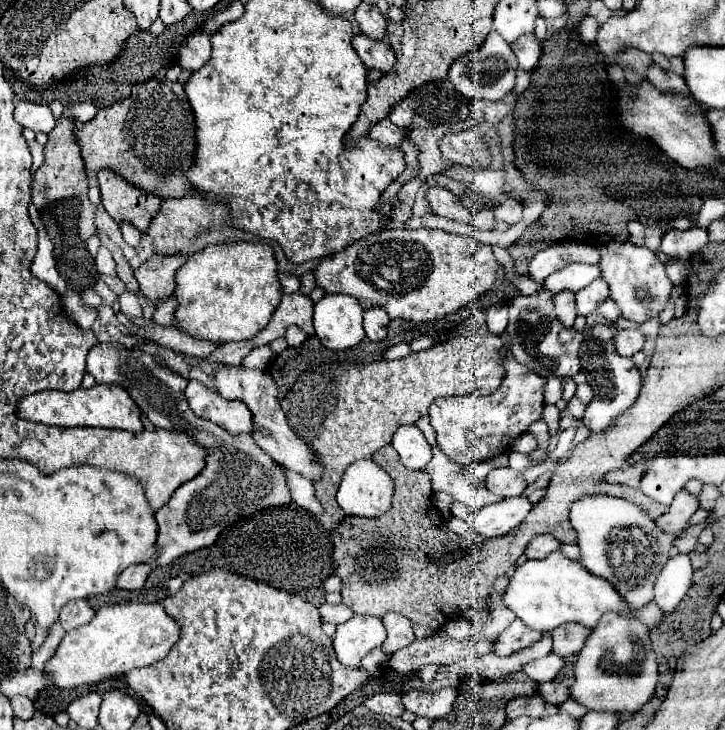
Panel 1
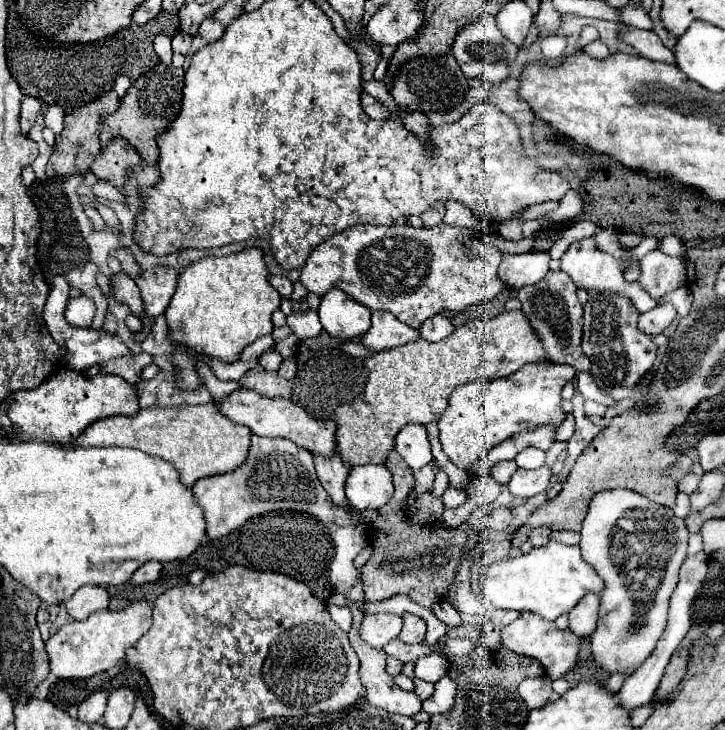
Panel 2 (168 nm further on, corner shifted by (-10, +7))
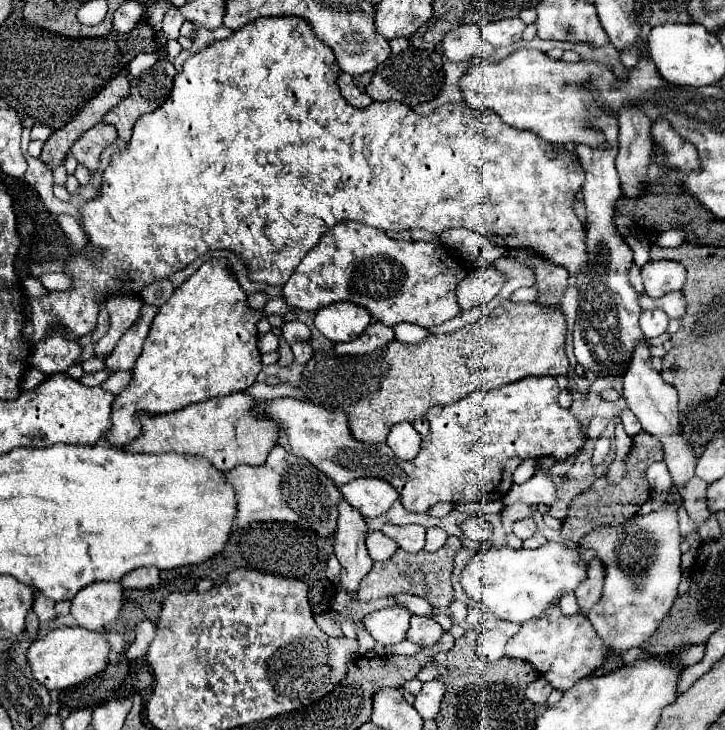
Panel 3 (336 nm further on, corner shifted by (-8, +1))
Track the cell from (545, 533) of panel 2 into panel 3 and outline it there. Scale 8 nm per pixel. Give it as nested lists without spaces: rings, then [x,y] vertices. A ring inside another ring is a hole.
[[[524,519],[524,521],[516,521],[512,529],[514,529],[514,533],[516,533],[520,539],[526,539],[526,537],[530,537],[532,533],[536,533],[536,523],[534,523],[534,519]]]

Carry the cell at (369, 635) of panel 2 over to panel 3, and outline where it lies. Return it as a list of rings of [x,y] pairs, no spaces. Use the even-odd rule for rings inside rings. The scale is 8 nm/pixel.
[[[384,607],[364,617],[366,631],[380,643],[392,645],[406,639],[412,613],[404,607]]]

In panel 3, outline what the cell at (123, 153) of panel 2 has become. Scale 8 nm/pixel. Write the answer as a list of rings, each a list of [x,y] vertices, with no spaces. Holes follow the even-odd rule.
[[[98,123],[92,129],[88,129],[86,133],[82,133],[80,139],[76,139],[76,143],[72,145],[72,155],[76,157],[76,161],[80,165],[88,167],[90,171],[96,171],[98,157],[100,157],[102,149],[106,145],[114,143],[116,139],[118,139],[118,135],[112,125]]]

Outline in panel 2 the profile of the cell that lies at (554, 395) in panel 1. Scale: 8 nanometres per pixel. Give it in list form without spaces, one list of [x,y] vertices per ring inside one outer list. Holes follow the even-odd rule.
[[[578,373],[578,375],[576,375],[576,381],[580,383],[580,393],[582,393],[586,399],[594,399],[594,401],[604,403],[604,405],[608,405],[608,407],[616,403],[616,401],[604,397],[604,395],[598,391],[598,385],[596,385],[596,381],[592,379],[590,373]]]

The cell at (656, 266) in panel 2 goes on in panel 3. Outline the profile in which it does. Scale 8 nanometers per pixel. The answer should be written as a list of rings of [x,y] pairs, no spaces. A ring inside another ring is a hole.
[[[648,261],[642,267],[646,295],[658,299],[670,291],[680,291],[686,281],[686,269],[678,261]]]

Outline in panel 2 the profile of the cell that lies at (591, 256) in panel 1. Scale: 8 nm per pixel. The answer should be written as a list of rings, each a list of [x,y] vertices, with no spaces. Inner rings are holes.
[[[530,251],[522,255],[506,255],[500,265],[500,279],[510,289],[534,285],[550,269],[550,255],[546,251]]]

